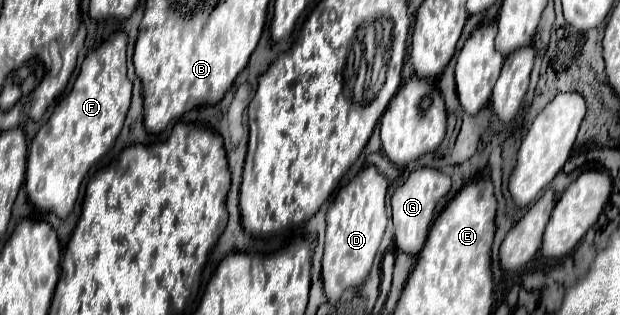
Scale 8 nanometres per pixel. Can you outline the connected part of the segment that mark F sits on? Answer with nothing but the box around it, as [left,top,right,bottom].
[26,31,132,219]

